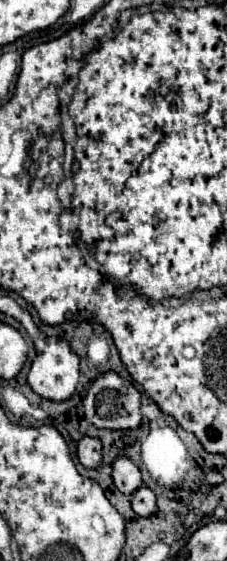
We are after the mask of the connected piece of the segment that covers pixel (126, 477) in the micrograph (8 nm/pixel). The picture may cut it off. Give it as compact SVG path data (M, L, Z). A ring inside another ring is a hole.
M116 458L112 462L112 478L114 478L114 484L116 488L122 492L122 494L132 494L136 488L142 486L142 476L140 476L140 470L138 466L128 460L128 458Z

